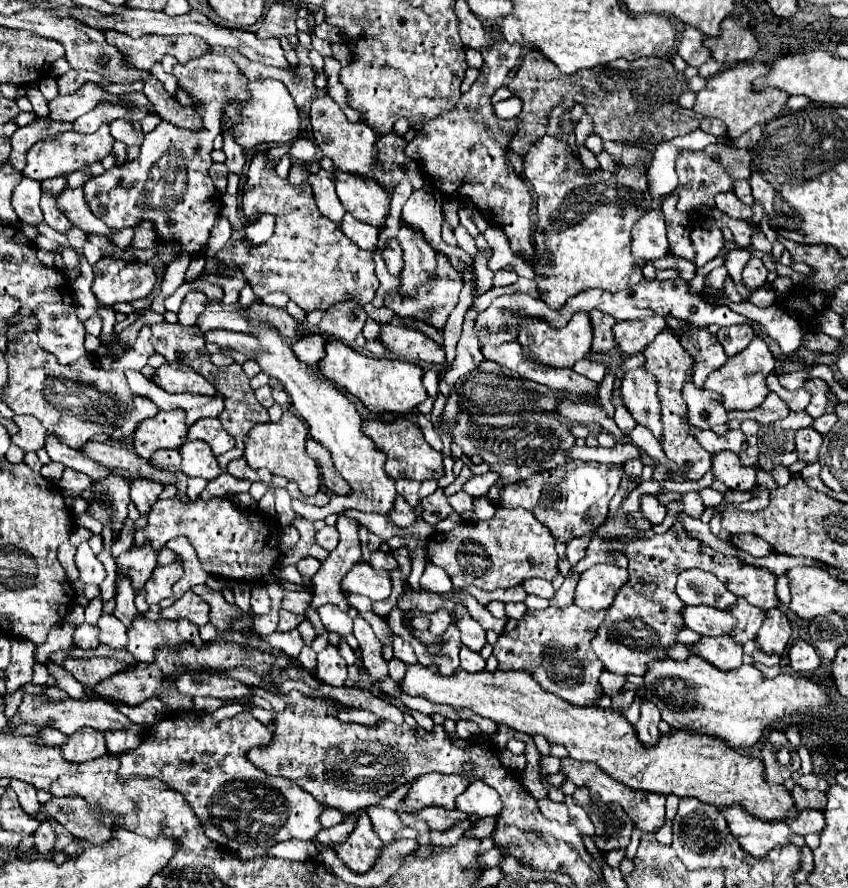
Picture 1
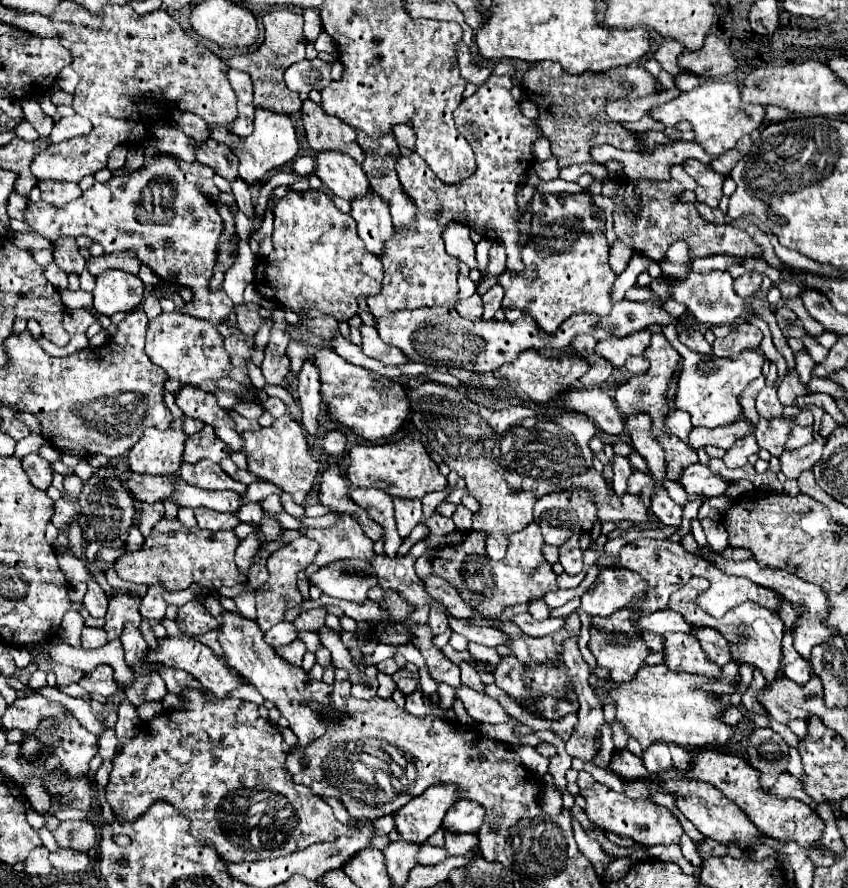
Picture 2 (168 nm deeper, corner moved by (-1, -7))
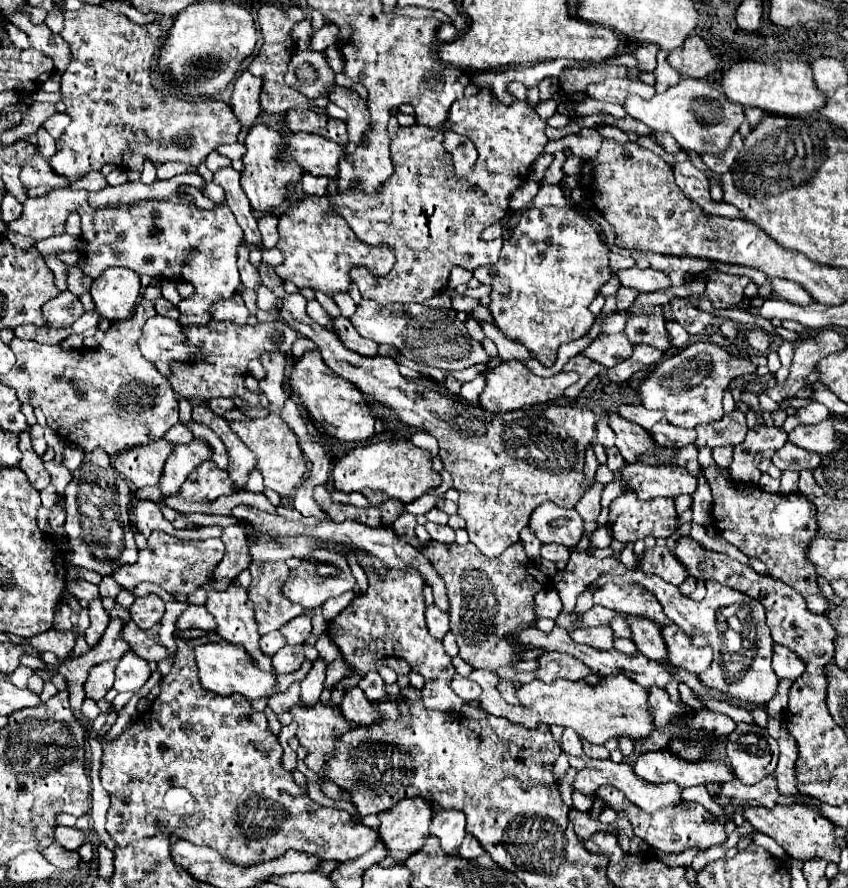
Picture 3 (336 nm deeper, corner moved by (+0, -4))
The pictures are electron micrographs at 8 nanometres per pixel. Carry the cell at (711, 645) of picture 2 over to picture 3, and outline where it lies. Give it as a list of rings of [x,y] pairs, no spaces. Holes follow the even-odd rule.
[[[677,625],[663,627],[661,635],[667,643],[667,661],[671,665],[687,669],[689,673],[703,673],[709,669],[713,661],[713,651],[709,647],[695,649],[695,645],[689,641],[689,637],[685,637],[685,633],[681,633],[681,629],[677,629]]]

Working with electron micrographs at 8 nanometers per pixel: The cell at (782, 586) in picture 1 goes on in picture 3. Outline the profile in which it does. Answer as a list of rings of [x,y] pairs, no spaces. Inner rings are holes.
[[[775,645],[775,649],[773,649],[773,671],[777,673],[777,677],[785,677],[785,679],[795,681],[803,673],[803,669],[805,669],[803,661],[793,651],[789,651],[783,645]]]

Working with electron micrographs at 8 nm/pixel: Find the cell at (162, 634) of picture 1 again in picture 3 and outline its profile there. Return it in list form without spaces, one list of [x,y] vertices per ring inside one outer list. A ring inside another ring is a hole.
[[[207,641],[199,647],[195,647],[195,661],[199,667],[199,679],[201,687],[217,693],[217,695],[233,695],[239,693],[243,697],[257,699],[257,697],[269,697],[275,687],[275,675],[259,671],[255,663],[249,659],[245,649],[241,645],[233,645],[229,641]]]

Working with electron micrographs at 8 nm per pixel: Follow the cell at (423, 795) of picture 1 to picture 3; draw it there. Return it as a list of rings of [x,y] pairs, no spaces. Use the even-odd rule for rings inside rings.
[[[421,797],[399,801],[393,809],[379,815],[379,837],[395,859],[405,861],[425,845],[431,819],[433,805],[429,801],[421,801]]]

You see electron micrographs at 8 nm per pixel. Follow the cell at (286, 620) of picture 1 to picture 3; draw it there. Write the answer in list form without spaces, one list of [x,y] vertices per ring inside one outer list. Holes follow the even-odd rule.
[[[273,631],[273,633],[261,637],[261,649],[263,649],[267,655],[277,653],[283,645],[285,645],[285,637],[283,637],[281,631]]]

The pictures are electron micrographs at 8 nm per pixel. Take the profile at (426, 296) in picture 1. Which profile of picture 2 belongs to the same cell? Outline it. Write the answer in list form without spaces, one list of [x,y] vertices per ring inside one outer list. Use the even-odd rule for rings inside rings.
[[[492,76],[492,78],[488,78],[470,98],[464,98],[464,100],[460,102],[460,106],[454,110],[454,120],[456,120],[458,132],[464,134],[464,138],[472,144],[472,148],[474,148],[474,152],[476,152],[476,156],[478,156],[478,170],[476,170],[476,176],[470,176],[470,180],[464,180],[462,184],[442,184],[442,180],[438,180],[434,174],[430,174],[428,164],[422,160],[422,156],[418,156],[416,152],[412,152],[412,154],[408,154],[408,156],[400,156],[400,160],[398,160],[398,176],[400,176],[400,180],[402,180],[402,190],[404,190],[406,196],[410,196],[410,198],[414,200],[414,204],[416,204],[416,208],[418,208],[418,212],[416,212],[416,234],[414,234],[414,230],[405,230],[405,227],[403,227],[400,230],[395,229],[394,234],[386,240],[384,250],[382,250],[382,254],[380,254],[380,260],[382,260],[382,264],[384,264],[382,290],[380,290],[378,294],[366,298],[366,304],[368,304],[368,308],[370,308],[370,312],[372,312],[374,316],[384,316],[384,314],[388,314],[388,312],[396,312],[396,310],[402,310],[402,308],[414,310],[414,308],[422,308],[422,306],[440,306],[440,304],[444,304],[444,306],[454,306],[454,304],[456,304],[456,294],[458,294],[458,286],[456,286],[458,260],[456,260],[454,256],[446,254],[446,250],[444,250],[444,240],[442,240],[442,232],[444,232],[444,228],[446,228],[450,222],[464,224],[464,226],[476,230],[476,232],[478,232],[480,236],[484,236],[484,238],[504,242],[506,252],[508,252],[508,268],[510,268],[510,270],[516,270],[516,272],[522,270],[522,258],[520,258],[520,248],[518,248],[518,234],[520,234],[520,232],[518,232],[518,222],[514,220],[514,216],[516,216],[516,188],[518,188],[518,184],[520,184],[520,176],[524,176],[524,174],[530,170],[530,166],[532,166],[532,144],[542,136],[542,132],[540,132],[540,128],[538,128],[538,124],[536,124],[534,120],[528,120],[526,116],[522,116],[520,106],[518,106],[518,102],[512,98],[510,90],[512,90],[512,82],[510,82],[508,76]]]

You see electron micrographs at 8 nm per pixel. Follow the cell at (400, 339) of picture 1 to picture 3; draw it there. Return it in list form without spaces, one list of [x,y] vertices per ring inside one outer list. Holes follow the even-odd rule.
[[[347,317],[335,319],[335,329],[337,329],[337,335],[339,335],[339,339],[343,341],[343,345],[347,349],[353,349],[355,353],[361,353],[361,355],[367,355],[367,357],[375,357],[377,355],[379,345],[375,341],[363,339],[357,333],[357,329],[353,329],[353,325],[351,325],[351,321]]]

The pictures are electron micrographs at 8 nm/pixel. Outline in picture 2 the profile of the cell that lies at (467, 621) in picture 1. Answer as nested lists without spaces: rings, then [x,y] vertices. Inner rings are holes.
[[[470,642],[470,644],[468,644],[468,652],[470,652],[472,656],[476,656],[478,660],[482,660],[482,662],[490,662],[490,664],[498,664],[498,662],[500,662],[498,652],[496,652],[494,648],[486,648],[486,646],[482,646],[482,644]]]

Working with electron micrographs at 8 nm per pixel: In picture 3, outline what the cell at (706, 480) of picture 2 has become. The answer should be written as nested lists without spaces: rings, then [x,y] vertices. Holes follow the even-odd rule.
[[[625,465],[621,471],[621,479],[627,483],[627,489],[633,489],[639,499],[653,497],[677,497],[683,493],[693,493],[697,489],[697,477],[689,477],[685,469],[679,465]]]

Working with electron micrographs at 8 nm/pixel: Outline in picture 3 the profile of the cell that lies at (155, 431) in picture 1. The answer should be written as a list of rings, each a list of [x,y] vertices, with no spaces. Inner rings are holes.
[[[161,437],[159,441],[149,441],[149,445],[137,445],[125,453],[119,453],[113,461],[113,467],[137,489],[157,485],[161,479],[161,469],[165,467],[171,451],[173,445]]]

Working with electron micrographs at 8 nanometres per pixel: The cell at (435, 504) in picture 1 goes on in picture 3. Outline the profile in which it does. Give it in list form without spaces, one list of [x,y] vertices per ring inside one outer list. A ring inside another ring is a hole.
[[[427,521],[425,529],[429,531],[433,541],[441,541],[441,543],[453,543],[455,541],[455,531],[449,525],[437,525],[437,523]]]

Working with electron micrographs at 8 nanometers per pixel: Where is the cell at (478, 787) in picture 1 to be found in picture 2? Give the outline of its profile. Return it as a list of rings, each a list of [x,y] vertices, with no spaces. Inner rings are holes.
[[[458,800],[446,814],[442,828],[452,834],[476,832],[478,824],[482,824],[482,808],[470,800]]]

